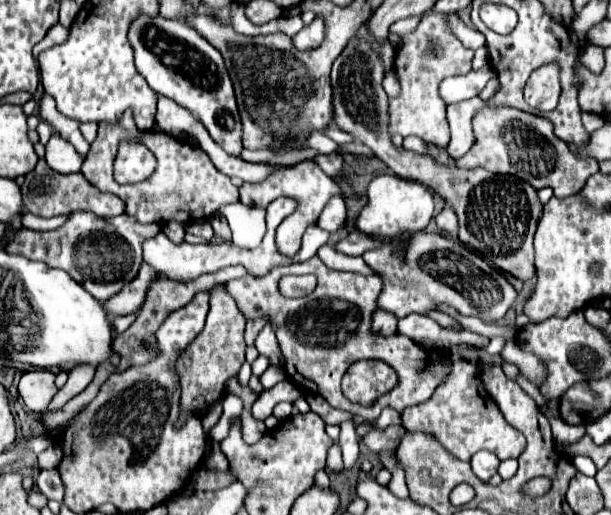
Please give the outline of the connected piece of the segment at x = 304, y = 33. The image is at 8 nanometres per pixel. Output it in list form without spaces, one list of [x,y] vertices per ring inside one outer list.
[[[316,17],[316,19],[314,19],[310,25],[306,25],[300,33],[296,33],[296,35],[292,37],[292,41],[294,41],[294,45],[296,45],[298,49],[314,49],[314,47],[322,45],[324,37],[326,37],[326,25],[324,25],[322,17]]]

